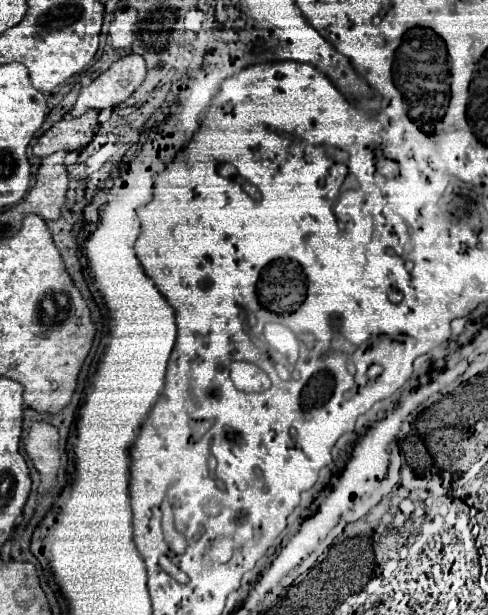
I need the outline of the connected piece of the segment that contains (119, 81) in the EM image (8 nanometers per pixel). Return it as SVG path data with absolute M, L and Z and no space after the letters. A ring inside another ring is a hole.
M128 54L116 60L106 72L102 72L90 86L80 90L80 96L70 110L72 116L82 116L86 110L104 110L118 106L128 100L130 94L144 82L146 78L146 62L138 54Z

